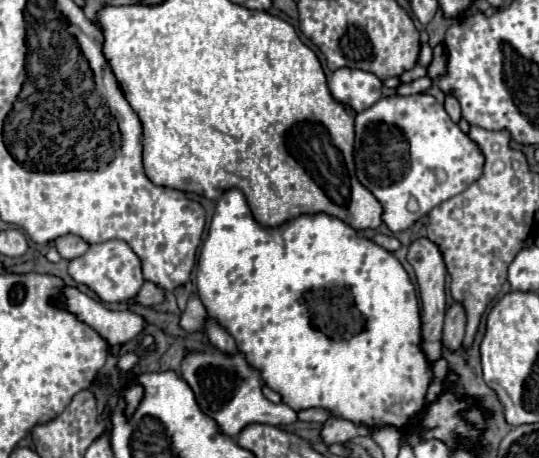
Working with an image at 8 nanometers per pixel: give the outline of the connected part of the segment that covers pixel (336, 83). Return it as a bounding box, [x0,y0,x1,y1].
[328,67,382,113]

